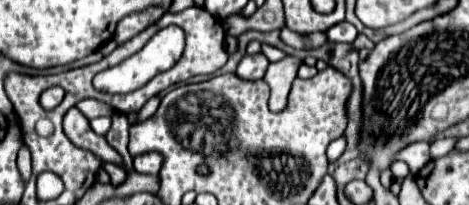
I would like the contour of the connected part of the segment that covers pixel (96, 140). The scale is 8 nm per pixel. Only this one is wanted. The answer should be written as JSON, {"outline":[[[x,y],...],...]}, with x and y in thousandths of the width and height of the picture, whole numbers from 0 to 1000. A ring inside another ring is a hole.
{"outline":[[[149,527],[141,546],[141,566],[136,566],[136,654],[149,673],[154,702],[162,702],[166,722],[192,732],[217,790],[243,790],[243,800],[260,810],[256,751],[226,693],[222,663],[209,663],[192,634],[188,576],[171,537]]]}

